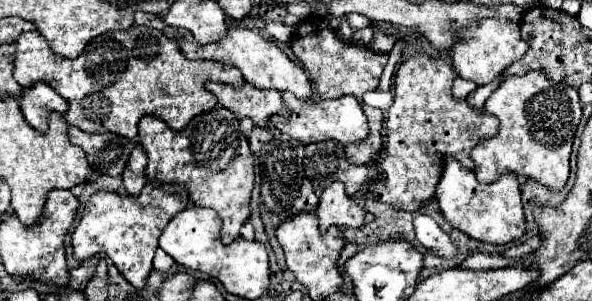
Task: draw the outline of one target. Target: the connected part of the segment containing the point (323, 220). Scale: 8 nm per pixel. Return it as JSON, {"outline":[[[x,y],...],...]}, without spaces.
{"outline":[[[334,181],[328,185],[320,197],[316,207],[320,231],[326,231],[330,225],[338,227],[360,227],[364,223],[374,221],[374,215],[362,209],[350,195],[346,195],[344,185]]]}

